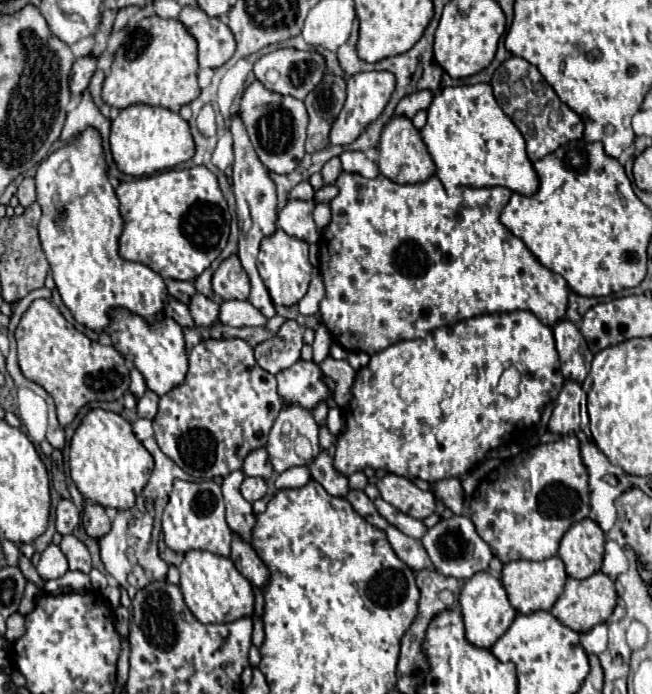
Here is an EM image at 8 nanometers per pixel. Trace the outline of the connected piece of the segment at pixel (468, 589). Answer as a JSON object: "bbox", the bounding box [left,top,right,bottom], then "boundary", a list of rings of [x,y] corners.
{"bbox":[460,572,516,648],"boundary":[[[476,572],[470,580],[466,580],[460,592],[460,610],[464,614],[466,638],[480,648],[492,648],[494,640],[498,640],[498,636],[506,632],[506,628],[512,624],[516,616],[516,610],[508,600],[502,580],[494,578],[490,572]]]}

